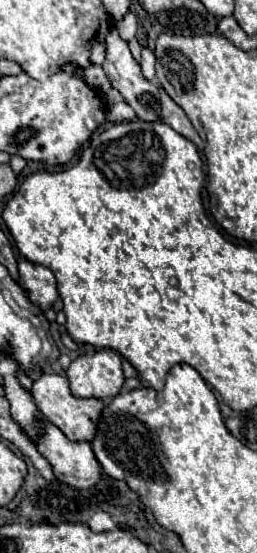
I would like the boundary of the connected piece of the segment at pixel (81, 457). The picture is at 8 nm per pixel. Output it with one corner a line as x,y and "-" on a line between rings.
47,423
35,445
53,465
59,481
77,489
93,489
103,479
101,465
97,463
89,441
71,441
59,427

